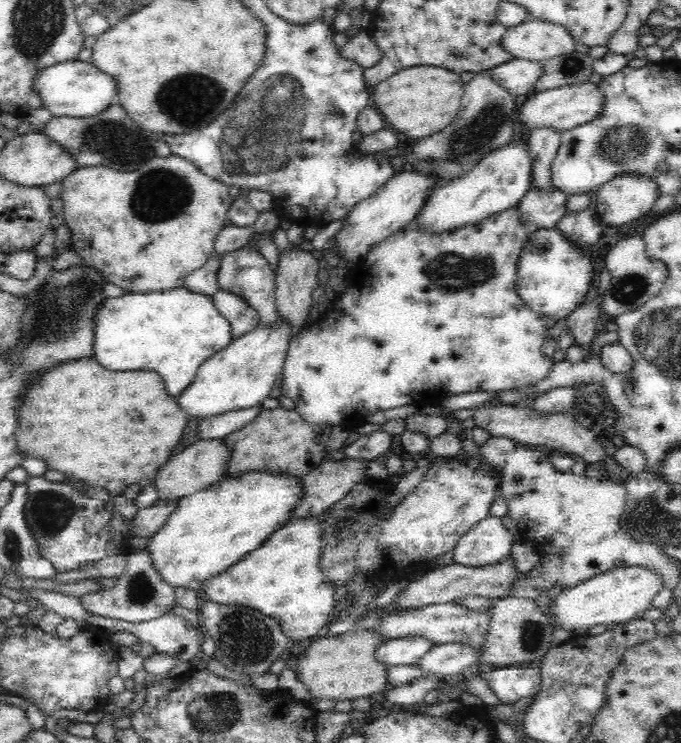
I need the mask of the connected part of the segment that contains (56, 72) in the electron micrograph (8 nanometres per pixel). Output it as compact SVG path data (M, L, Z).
M77 58L53 64L42 70L34 80L41 106L50 111L52 117L69 116L84 118L105 111L117 94L117 81L109 73L102 72L96 65Z

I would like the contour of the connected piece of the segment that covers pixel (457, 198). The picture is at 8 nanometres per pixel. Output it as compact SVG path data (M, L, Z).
M524 142L502 145L482 157L474 168L452 180L441 181L425 200L414 221L432 231L456 229L512 208L531 187L532 172L533 159L528 156L528 146Z

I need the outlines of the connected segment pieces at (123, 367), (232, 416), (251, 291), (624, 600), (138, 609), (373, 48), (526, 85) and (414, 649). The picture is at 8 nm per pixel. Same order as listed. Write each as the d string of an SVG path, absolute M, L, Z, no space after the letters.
M186 286L162 292L127 292L122 296L109 298L101 304L96 318L92 358L100 362L104 368L110 368L112 372L156 372L165 381L166 392L170 392L170 396L176 398L193 383L201 365L234 340L230 322L216 308L213 297L204 293L194 293Z
M261 405L218 414L218 416L208 416L208 418L198 421L198 426L196 426L198 438L204 440L225 439L243 425L250 424L250 421L254 420L260 411L262 411Z
M248 246L226 252L220 257L221 263L217 272L219 288L241 296L259 314L260 322L274 324L276 320L280 320L275 303L275 272L269 261Z
M640 565L613 568L576 587L570 587L565 593L559 593L548 610L553 622L574 635L600 624L613 627L640 618L641 614L652 607L654 597L664 588L663 584L660 573L652 568L640 568Z
M146 549L127 554L127 569L120 578L115 580L114 587L107 590L101 588L99 591L82 595L78 599L84 610L92 615L116 618L130 624L148 622L148 620L166 616L177 605L173 587L164 582L160 573L153 567Z
M369 29L351 31L348 42L339 48L346 60L354 61L363 69L376 65L382 56L382 51L376 46L369 32Z
M525 57L512 58L490 70L494 81L519 98L533 92L544 65L540 61L526 60Z
M424 636L395 637L378 646L376 659L389 667L412 666L428 654L433 641Z

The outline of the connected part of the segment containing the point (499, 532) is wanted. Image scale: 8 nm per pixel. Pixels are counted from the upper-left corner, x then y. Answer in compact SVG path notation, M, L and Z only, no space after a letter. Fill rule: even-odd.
M488 515L460 537L453 550L453 562L469 567L502 562L518 539L502 525L500 518Z

